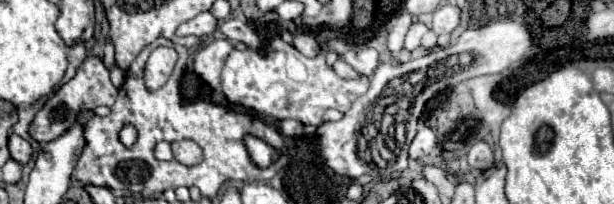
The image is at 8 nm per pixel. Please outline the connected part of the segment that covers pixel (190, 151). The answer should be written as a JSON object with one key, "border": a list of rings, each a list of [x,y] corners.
{"border":[[[178,141],[172,143],[174,158],[184,165],[198,165],[202,163],[202,149],[194,141]]]}

